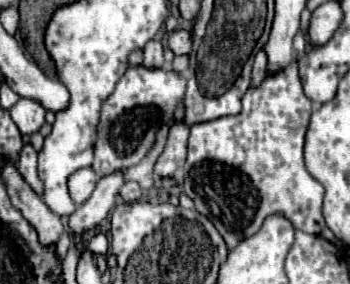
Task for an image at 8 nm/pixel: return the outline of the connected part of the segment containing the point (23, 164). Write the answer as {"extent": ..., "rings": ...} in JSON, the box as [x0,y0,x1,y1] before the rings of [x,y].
{"extent":[16,144,42,194],"rings":[[[24,144],[24,148],[20,150],[16,168],[24,176],[24,180],[32,186],[32,190],[36,194],[42,194],[42,180],[38,178],[38,172],[36,172],[36,150],[32,148],[32,144]]]}

